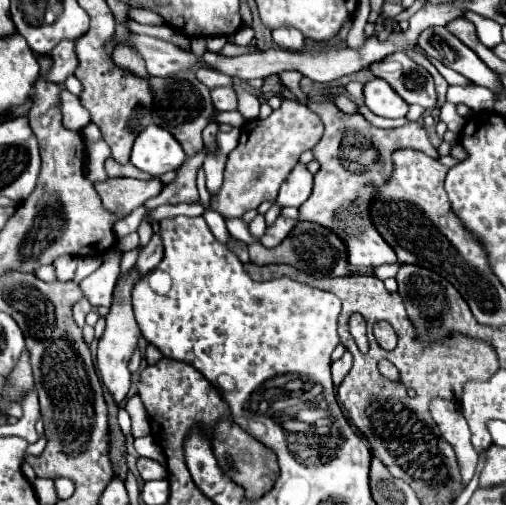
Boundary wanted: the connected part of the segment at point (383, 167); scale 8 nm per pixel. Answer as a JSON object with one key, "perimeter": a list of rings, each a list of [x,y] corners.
{"perimeter":[[[307,103],[307,107],[325,123],[325,135],[313,147],[315,159],[321,169],[315,175],[315,187],[311,197],[299,209],[299,219],[313,221],[333,229],[349,249],[349,263],[353,267],[379,267],[385,263],[397,263],[393,249],[379,237],[369,217],[369,203],[375,197],[375,187],[391,175],[391,153],[397,149],[419,149],[437,159],[439,153],[431,145],[421,123],[407,123],[397,129],[381,129],[365,121],[361,115],[341,113],[333,103]]]}

